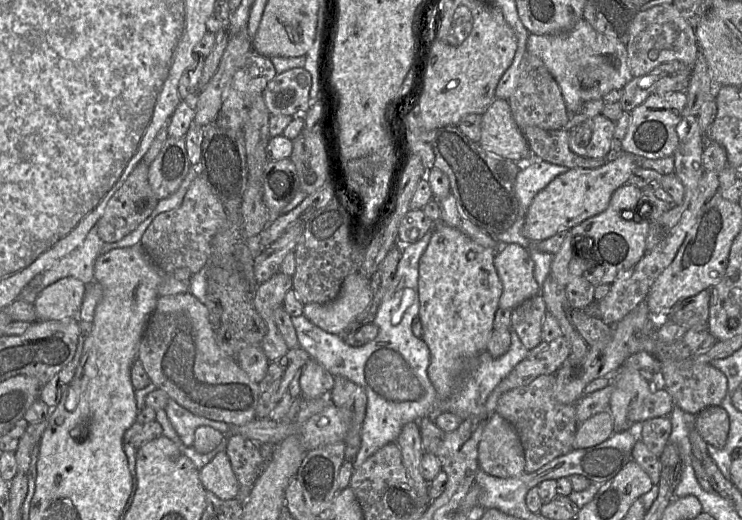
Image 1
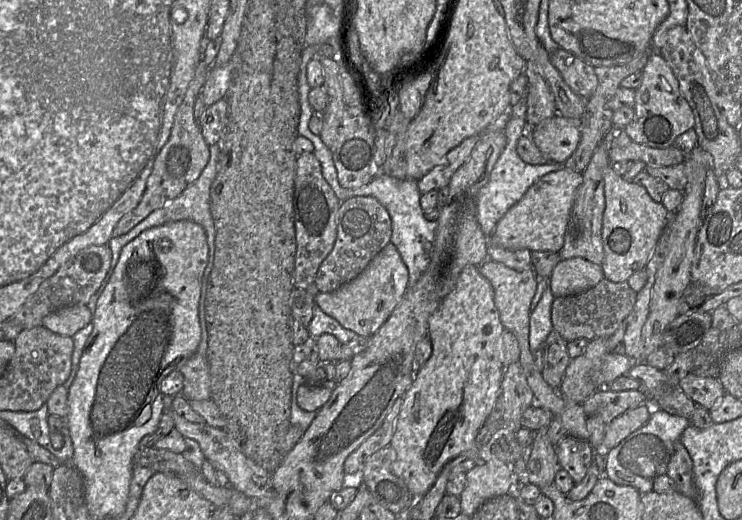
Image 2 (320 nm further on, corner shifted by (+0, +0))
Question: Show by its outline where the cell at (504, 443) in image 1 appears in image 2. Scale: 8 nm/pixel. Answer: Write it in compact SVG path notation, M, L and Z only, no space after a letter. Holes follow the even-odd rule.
M467 265L463 268L453 290L429 317L427 331L432 354L414 374L412 384L403 395L404 401L390 442L395 451L391 470L405 482L415 499L423 497L433 486L443 467L465 451L477 448L481 462L500 460L509 465L513 465L522 454L516 431L506 426L499 428L482 448L478 448L476 443L476 436L500 395L504 374L501 338L505 331L494 302L494 290L479 272L479 266Z

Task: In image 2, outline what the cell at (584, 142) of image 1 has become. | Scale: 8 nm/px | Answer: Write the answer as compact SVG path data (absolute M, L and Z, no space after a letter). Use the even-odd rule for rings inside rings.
M561 47L549 53L549 56L566 84L575 93L586 100L594 94L598 86L598 78L593 66Z

